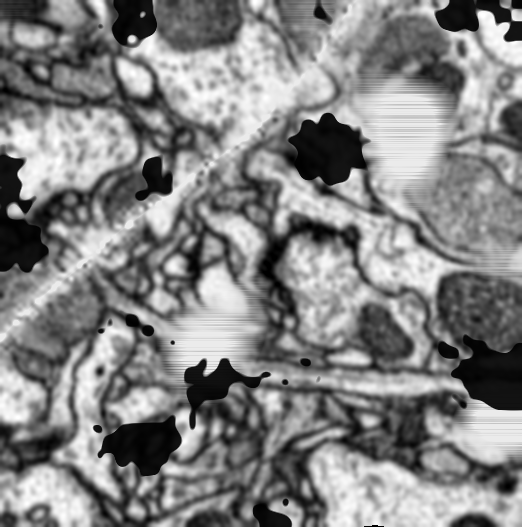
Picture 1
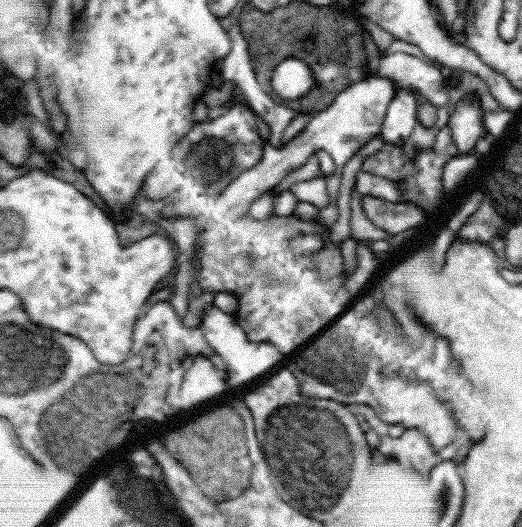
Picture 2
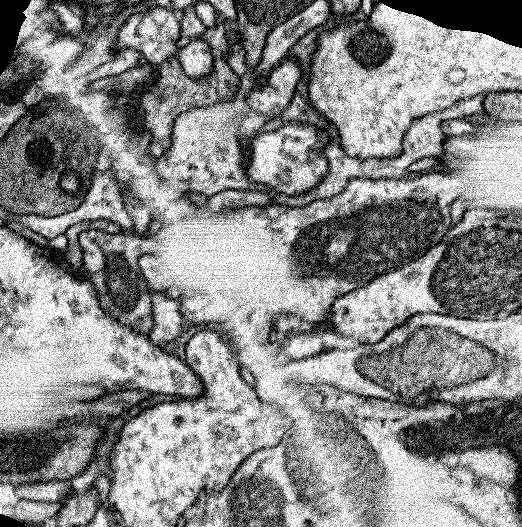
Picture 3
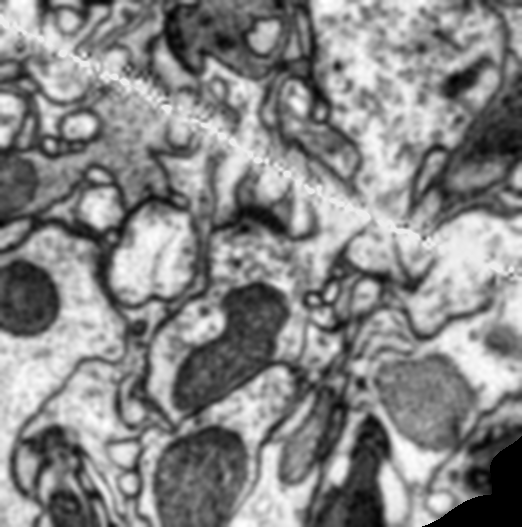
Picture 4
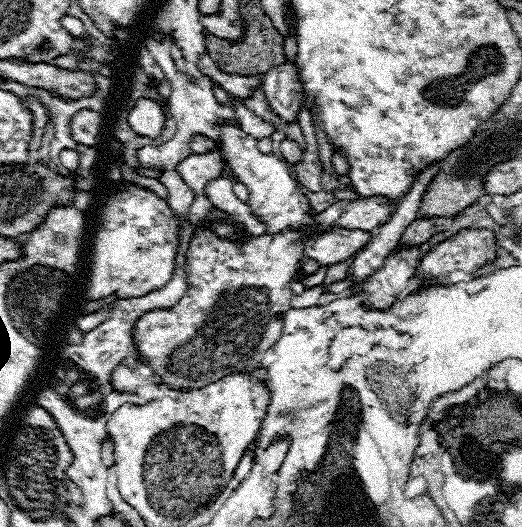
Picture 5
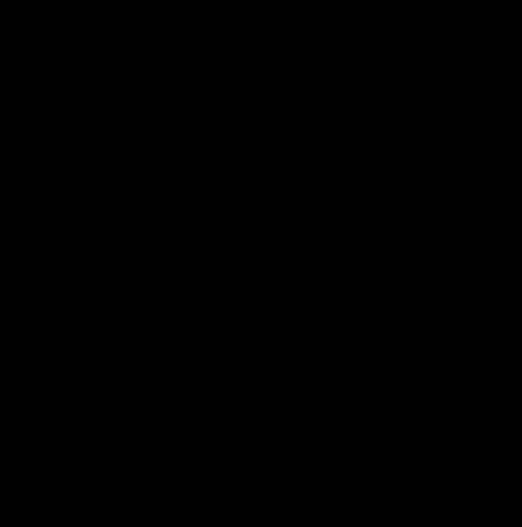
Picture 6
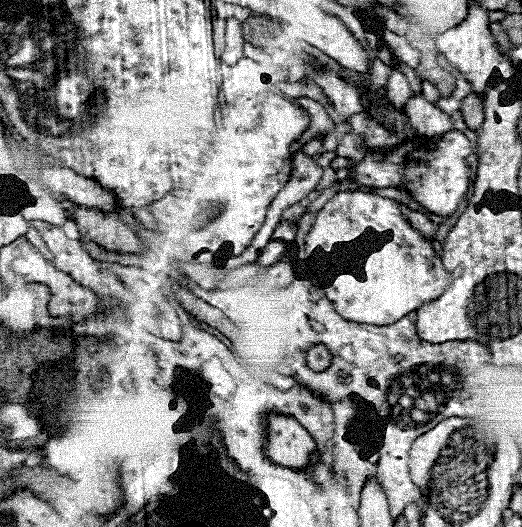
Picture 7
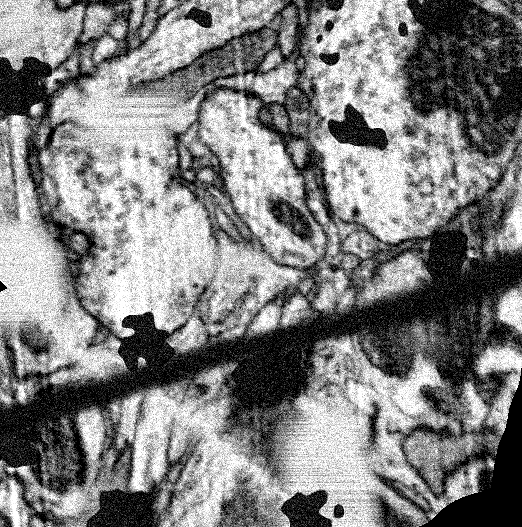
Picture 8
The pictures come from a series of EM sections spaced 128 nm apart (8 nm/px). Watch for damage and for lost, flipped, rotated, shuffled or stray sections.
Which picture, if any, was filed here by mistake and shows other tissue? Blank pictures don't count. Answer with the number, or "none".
none

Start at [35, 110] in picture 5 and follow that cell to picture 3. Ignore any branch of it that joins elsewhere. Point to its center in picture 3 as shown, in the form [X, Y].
[221, 0]

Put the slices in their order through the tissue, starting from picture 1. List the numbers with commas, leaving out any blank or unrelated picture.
1, 2, 3, 4, 5, 7, 8

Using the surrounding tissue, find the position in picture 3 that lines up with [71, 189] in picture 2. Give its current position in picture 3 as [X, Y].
[118, 414]

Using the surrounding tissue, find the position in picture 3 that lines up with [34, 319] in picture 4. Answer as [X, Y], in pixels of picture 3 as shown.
[388, 65]

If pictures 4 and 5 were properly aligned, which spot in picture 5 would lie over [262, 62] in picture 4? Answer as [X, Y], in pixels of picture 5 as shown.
[244, 56]

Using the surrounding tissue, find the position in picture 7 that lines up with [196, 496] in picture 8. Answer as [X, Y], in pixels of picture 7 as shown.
[324, 513]

